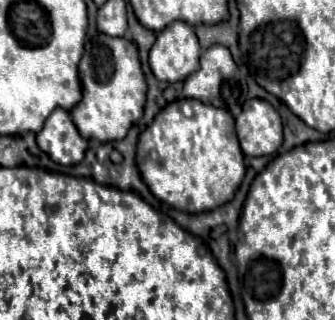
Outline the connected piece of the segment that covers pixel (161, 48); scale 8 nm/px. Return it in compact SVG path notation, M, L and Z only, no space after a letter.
M174 21L156 35L156 43L150 49L150 69L158 81L184 81L192 71L196 71L200 59L200 43L196 39L194 27L186 21Z

